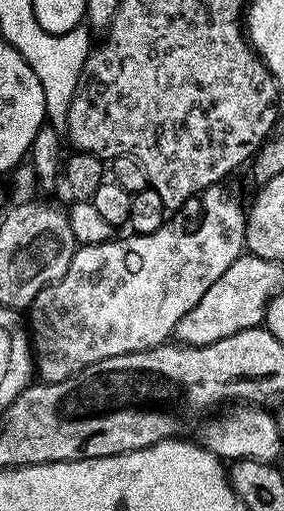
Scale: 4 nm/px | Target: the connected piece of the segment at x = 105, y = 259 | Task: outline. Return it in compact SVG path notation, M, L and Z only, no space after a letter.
M226 183L209 185L201 193L202 219L194 233L184 234L182 241L176 242L175 245L166 245L167 230L161 228L148 235L126 235L123 241L111 239L99 245L83 245L75 248L72 263L68 263L68 271L64 271L60 280L54 281L48 287L41 289L34 302L28 306L28 314L30 313L28 336L32 346L32 365L37 376L38 373L42 376L39 378L43 382L60 383L64 379L84 371L84 367L92 367L92 363L100 363L104 359L112 359L116 355L128 355L129 353L139 353L145 349L155 349L157 345L165 345L171 340L173 331L180 323L180 319L184 319L184 315L188 315L188 311L192 311L192 307L196 307L196 303L200 303L200 299L204 299L204 291L208 291L208 287L212 287L212 283L216 283L216 279L220 279L220 275L224 275L224 271L228 271L228 267L232 267L232 263L236 263L236 259L243 256L246 249L246 209L244 208L244 201L242 205L241 199L228 186L229 184Z

